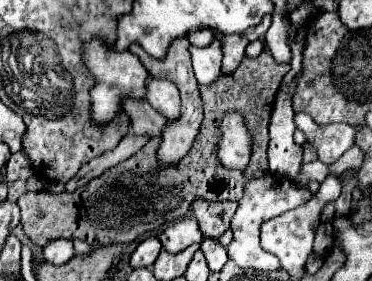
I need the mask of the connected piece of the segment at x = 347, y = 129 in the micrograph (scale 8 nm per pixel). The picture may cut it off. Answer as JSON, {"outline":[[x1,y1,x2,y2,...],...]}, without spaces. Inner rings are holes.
{"outline":[[305,112,295,114,295,124,305,132,307,144,317,148,319,160,325,164,333,164,347,148,355,145,355,129,348,124,333,123,321,128]]}

